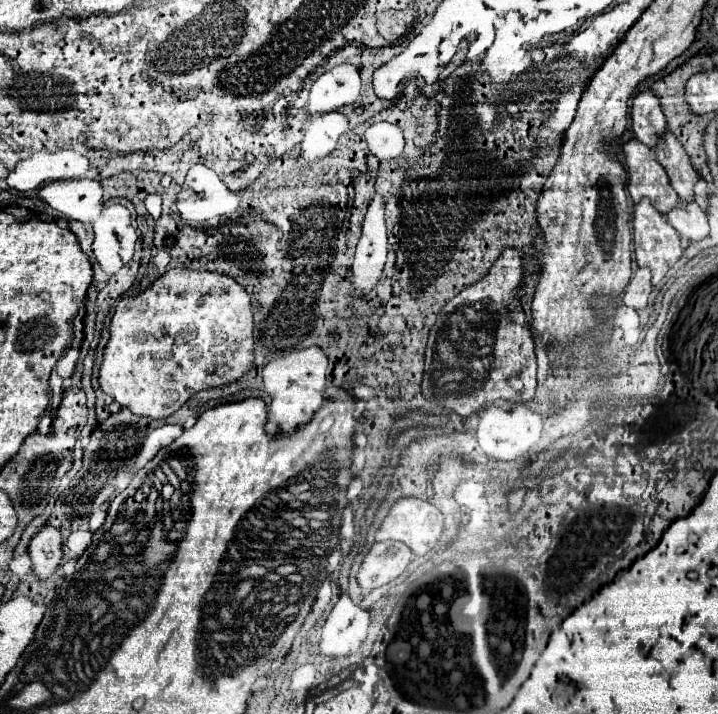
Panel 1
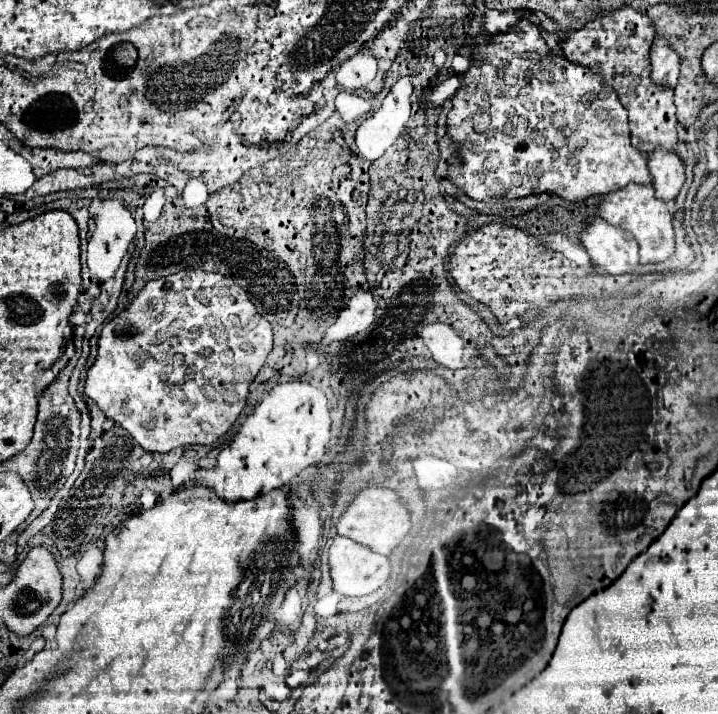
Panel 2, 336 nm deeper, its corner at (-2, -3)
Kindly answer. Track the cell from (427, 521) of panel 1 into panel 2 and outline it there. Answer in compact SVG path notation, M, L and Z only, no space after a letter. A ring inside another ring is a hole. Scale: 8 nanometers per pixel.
M367 486L359 490L337 522L339 536L347 536L353 542L359 542L379 554L391 554L391 550L399 546L409 532L411 532L411 516L405 504L399 500L395 492L377 486Z

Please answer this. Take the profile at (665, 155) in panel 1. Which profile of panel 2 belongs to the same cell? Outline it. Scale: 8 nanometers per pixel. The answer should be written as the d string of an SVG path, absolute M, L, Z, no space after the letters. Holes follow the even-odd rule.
M621 6L605 16L597 16L587 22L577 32L569 34L561 42L563 56L571 62L587 64L591 70L599 72L605 82L617 92L619 102L629 114L631 144L639 152L651 152L655 148L673 150L677 144L677 118L673 104L673 88L659 86L651 80L651 60L649 50L655 38L655 26L649 16L633 10L631 6Z

